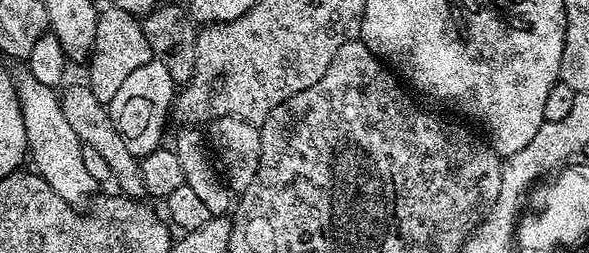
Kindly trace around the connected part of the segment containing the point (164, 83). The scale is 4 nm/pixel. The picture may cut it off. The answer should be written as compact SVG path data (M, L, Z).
M154 58L138 70L133 70L129 78L125 78L125 83L117 90L117 94L113 94L109 111L113 126L117 126L117 134L121 134L129 154L142 158L164 143L163 131L167 128L167 120L169 124L176 95L177 86L173 78L169 78L169 70L165 70L165 66L161 66L161 62Z

